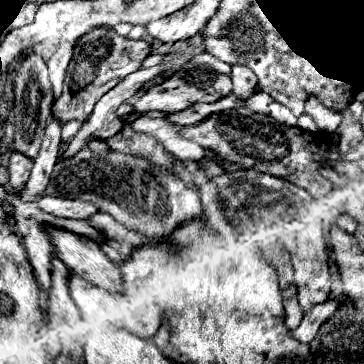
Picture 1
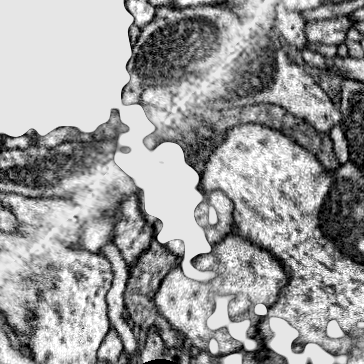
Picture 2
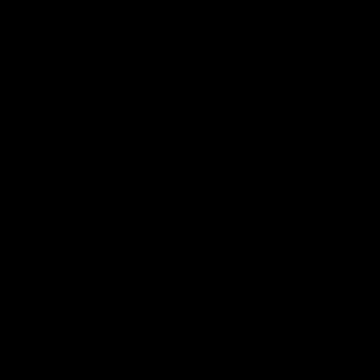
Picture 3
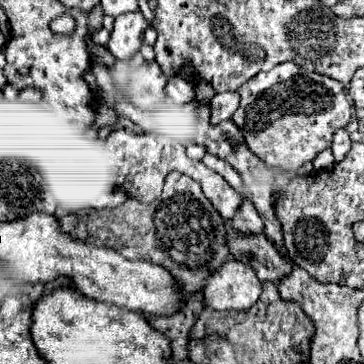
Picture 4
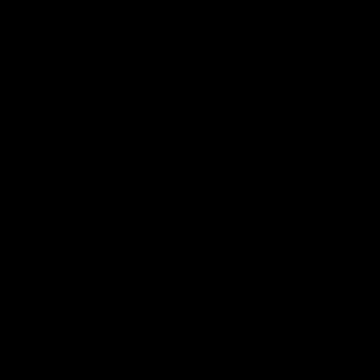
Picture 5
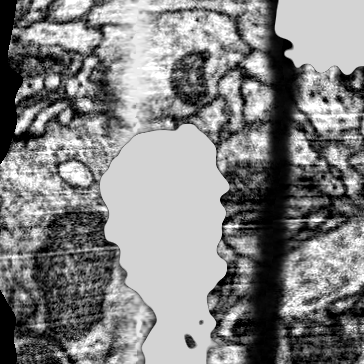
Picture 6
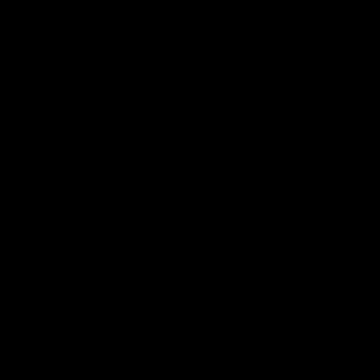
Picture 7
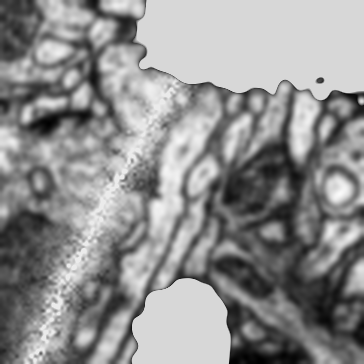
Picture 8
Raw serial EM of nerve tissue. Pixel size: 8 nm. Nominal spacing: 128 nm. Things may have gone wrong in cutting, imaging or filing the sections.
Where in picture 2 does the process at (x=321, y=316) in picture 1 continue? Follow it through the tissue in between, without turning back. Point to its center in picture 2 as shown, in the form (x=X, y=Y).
(x=338, y=136)

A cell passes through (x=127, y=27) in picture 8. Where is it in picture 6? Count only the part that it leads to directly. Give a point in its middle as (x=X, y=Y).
(x=66, y=34)

